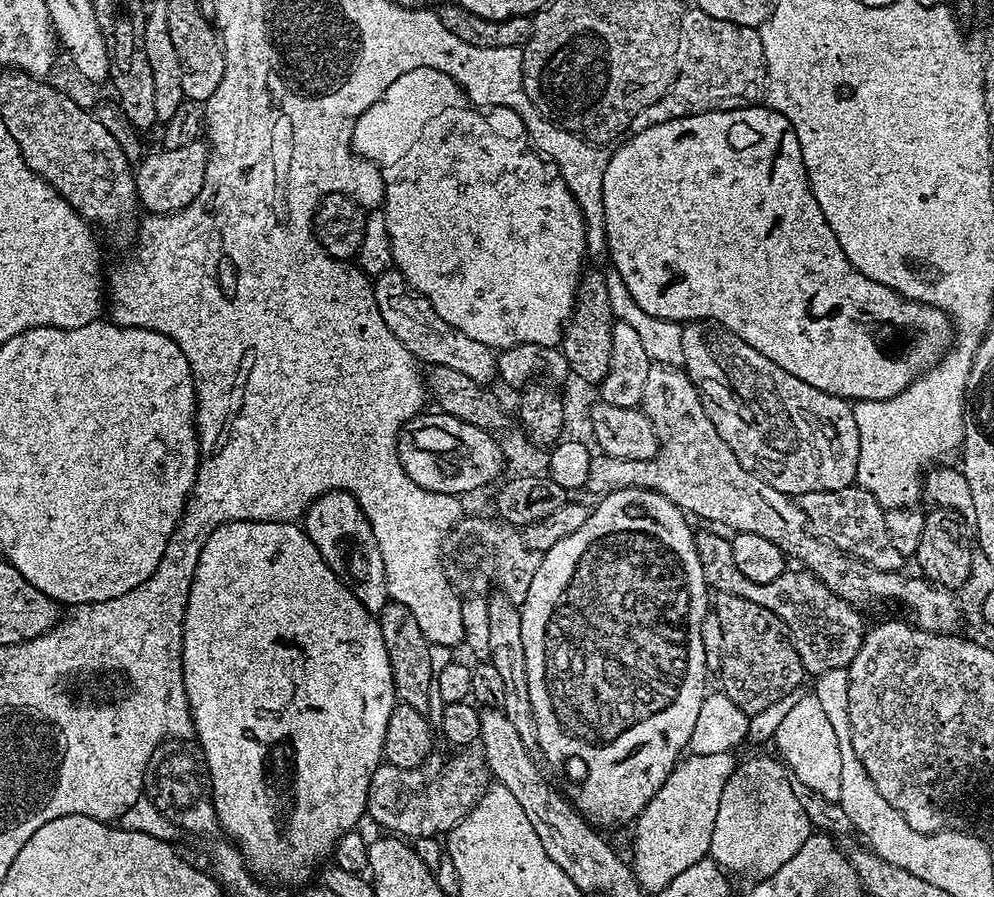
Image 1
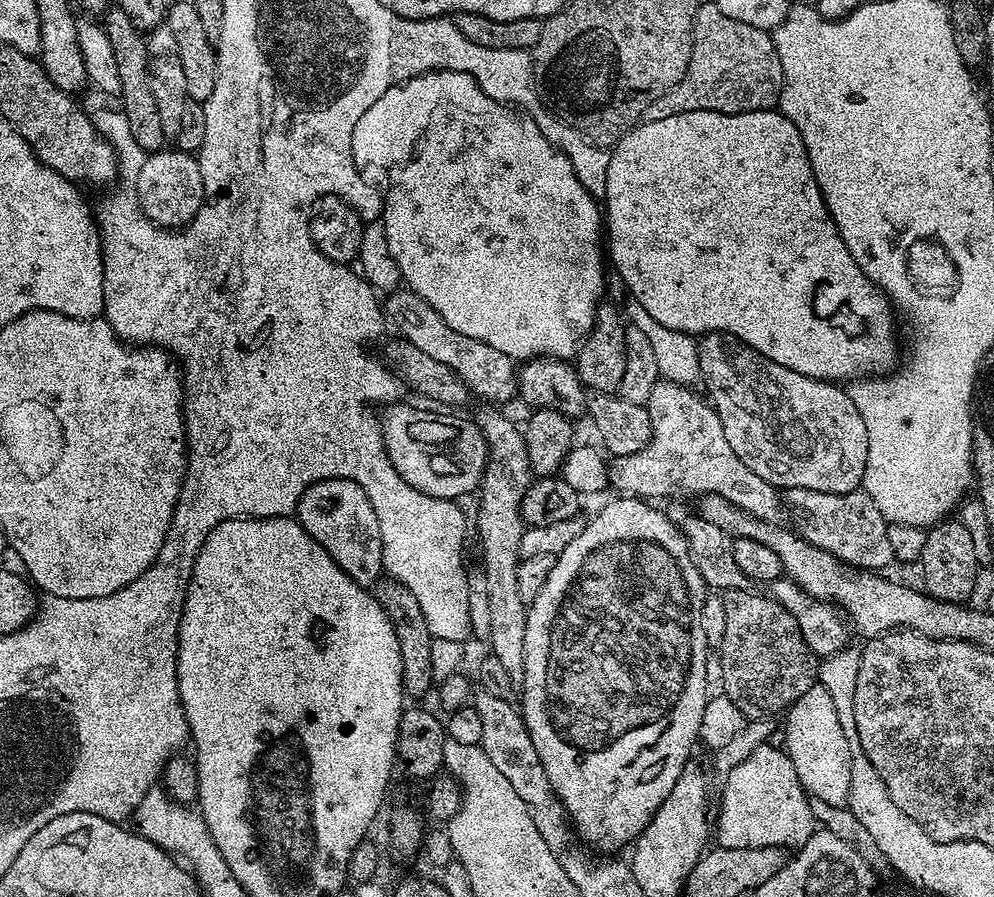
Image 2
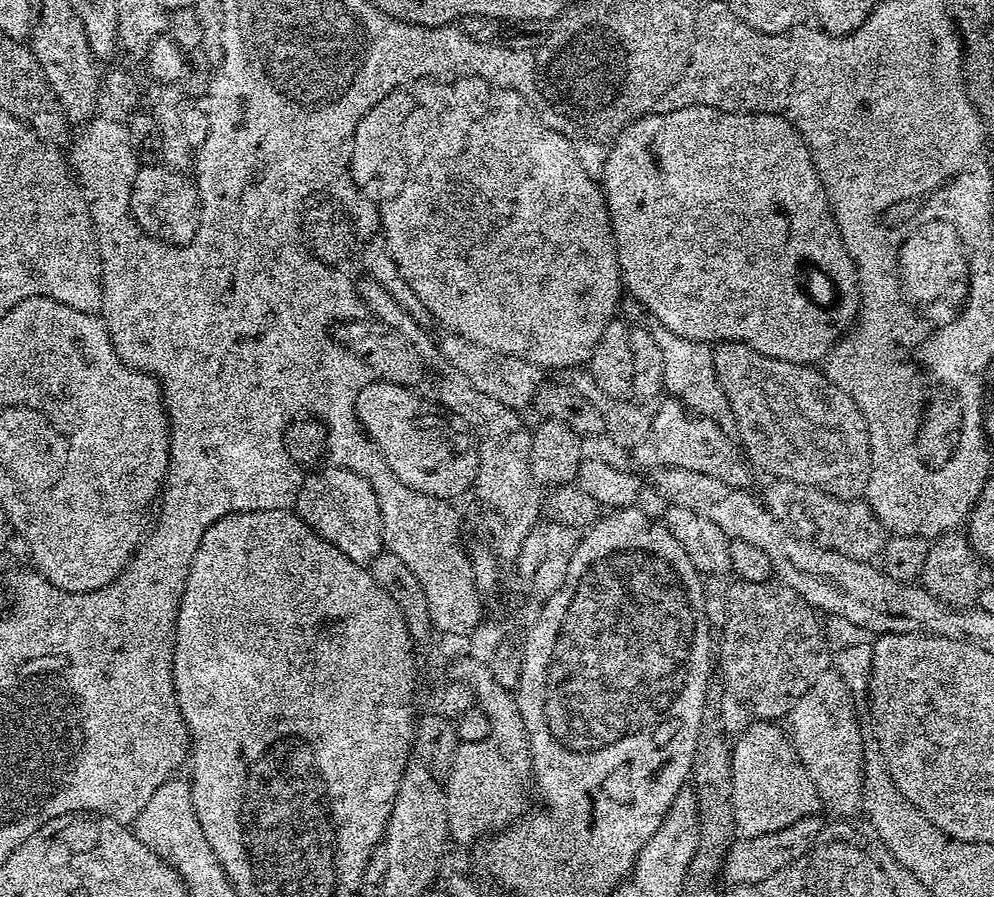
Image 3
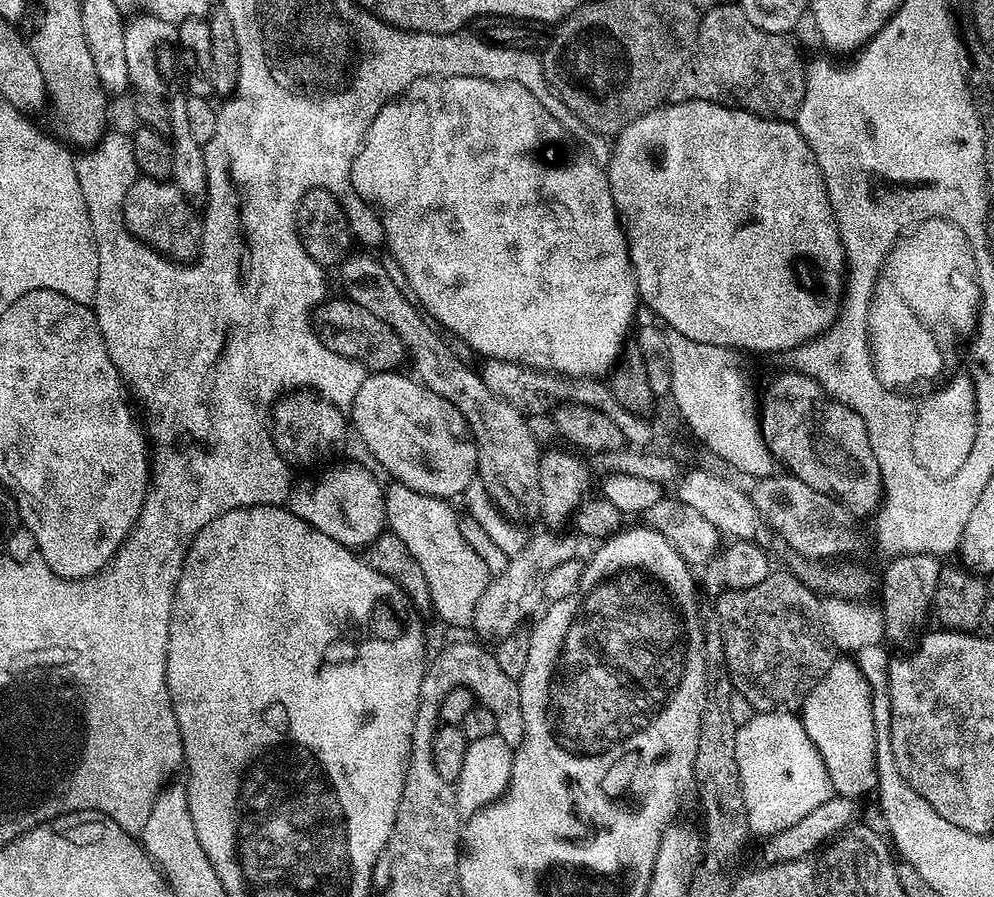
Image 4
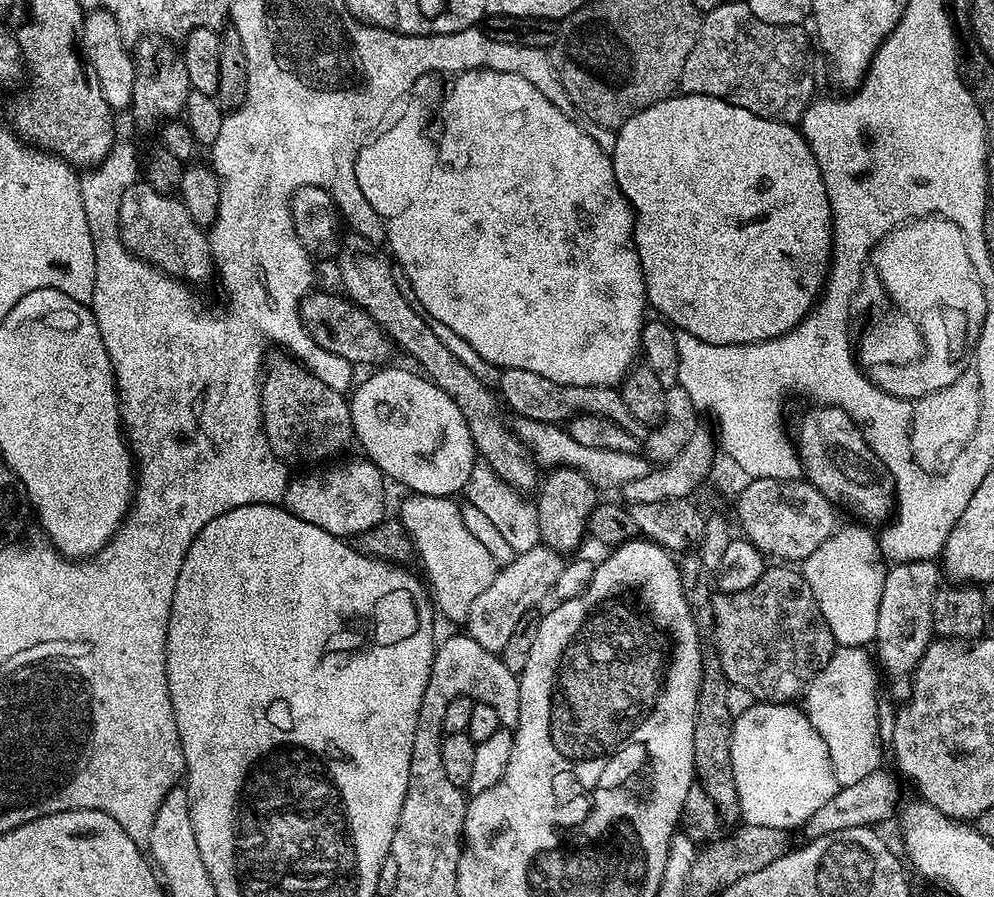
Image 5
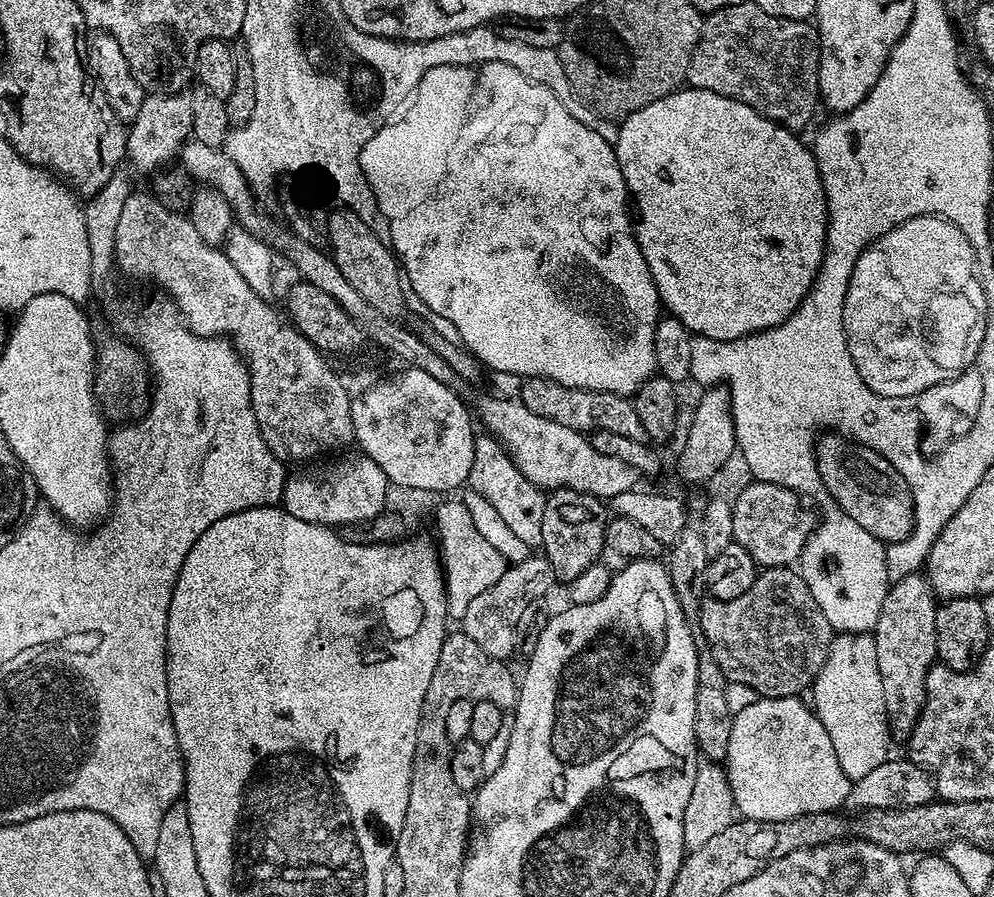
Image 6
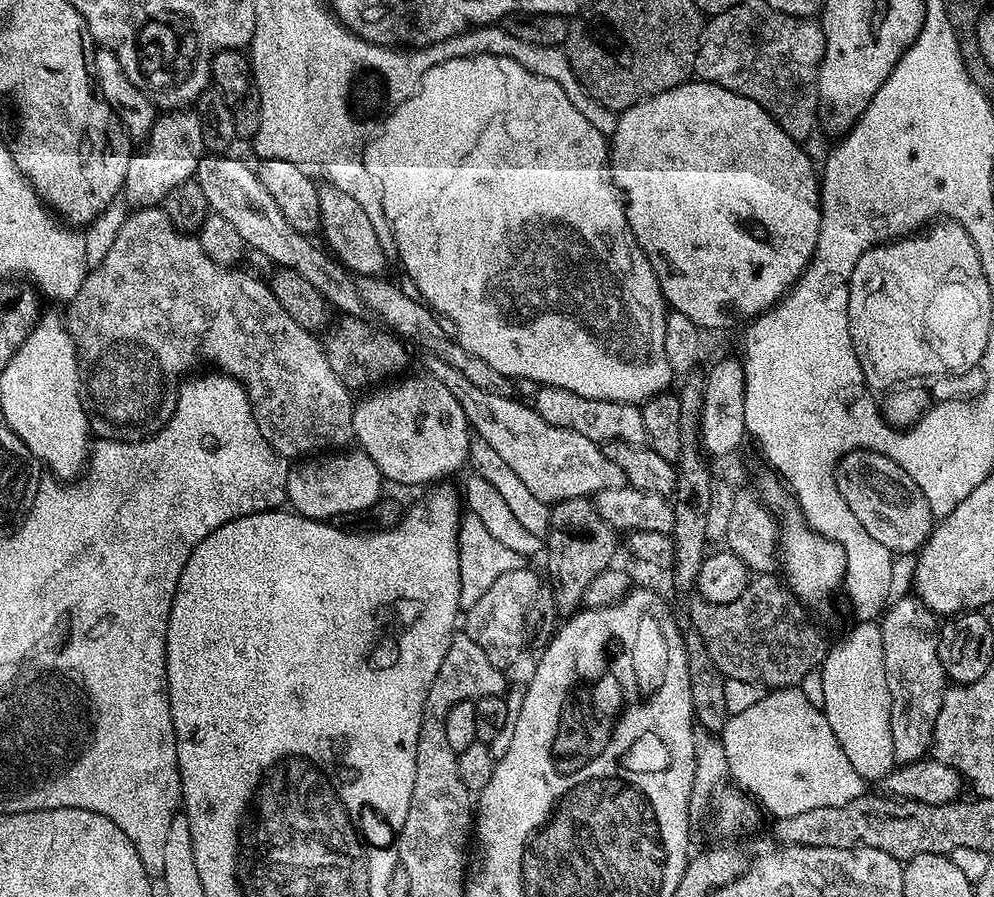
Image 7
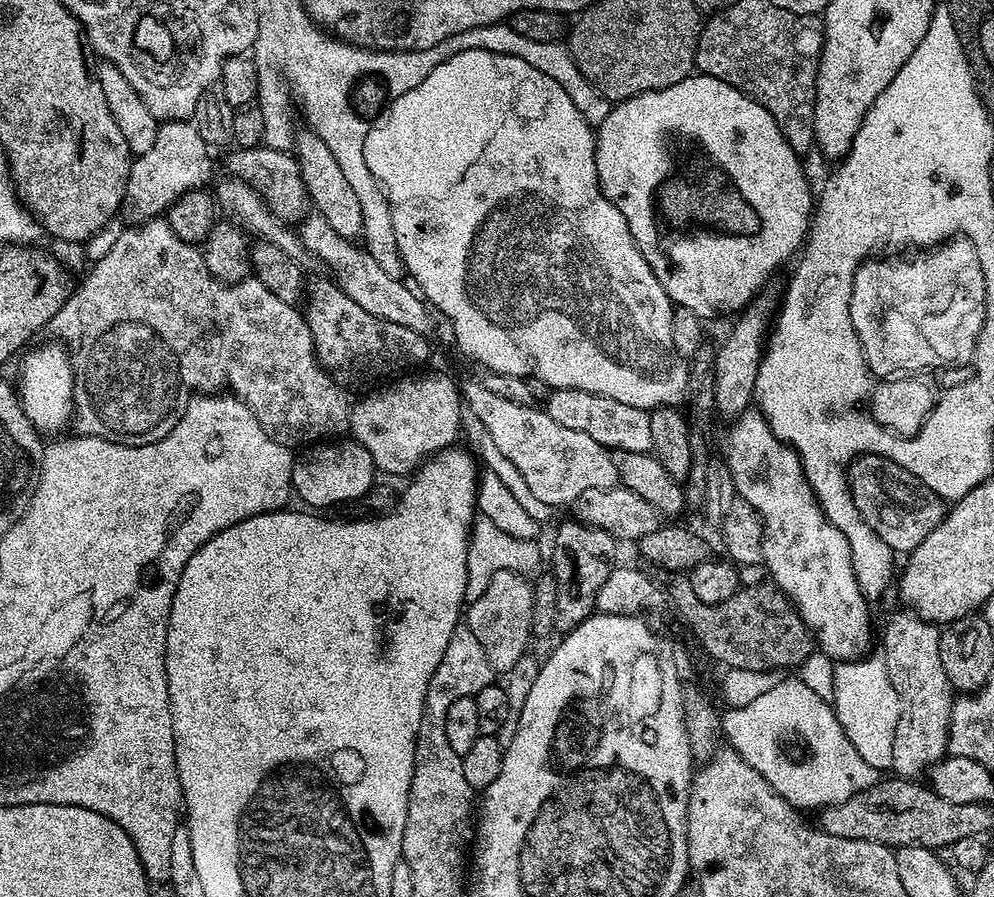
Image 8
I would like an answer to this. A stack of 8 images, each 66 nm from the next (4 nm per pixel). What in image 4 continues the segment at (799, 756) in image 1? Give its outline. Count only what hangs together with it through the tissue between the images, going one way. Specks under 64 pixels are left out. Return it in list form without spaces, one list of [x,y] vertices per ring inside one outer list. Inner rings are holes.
[[[848,658],[833,659],[830,670],[810,690],[802,705],[802,719],[804,730],[820,760],[824,763],[824,769],[828,772],[828,783],[833,793],[845,800],[856,802],[859,796],[864,796],[873,791],[876,786],[876,755],[874,754],[874,726],[876,721],[872,719],[872,693],[868,691],[868,684],[864,681],[859,668]]]

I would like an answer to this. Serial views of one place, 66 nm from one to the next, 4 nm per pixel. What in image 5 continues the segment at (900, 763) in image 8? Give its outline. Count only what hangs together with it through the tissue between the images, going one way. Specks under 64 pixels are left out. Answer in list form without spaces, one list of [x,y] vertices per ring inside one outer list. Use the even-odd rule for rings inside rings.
[[[931,560],[893,563],[885,571],[874,649],[880,655],[880,664],[886,671],[911,673],[932,643],[932,603],[936,589],[942,584],[940,576],[942,577],[941,569]]]

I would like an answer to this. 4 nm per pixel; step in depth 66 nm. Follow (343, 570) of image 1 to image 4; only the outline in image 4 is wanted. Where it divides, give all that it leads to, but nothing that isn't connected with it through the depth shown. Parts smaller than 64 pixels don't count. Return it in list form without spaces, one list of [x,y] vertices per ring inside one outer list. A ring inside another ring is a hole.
[[[346,464],[328,470],[314,478],[300,479],[293,485],[288,499],[289,511],[327,534],[339,545],[353,550],[368,547],[383,535],[386,528],[385,489],[366,468]]]

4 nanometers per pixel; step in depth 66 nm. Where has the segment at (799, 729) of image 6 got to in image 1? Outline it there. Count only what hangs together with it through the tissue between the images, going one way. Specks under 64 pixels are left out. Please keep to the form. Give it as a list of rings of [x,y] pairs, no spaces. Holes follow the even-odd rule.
[[[760,756],[739,765],[725,789],[714,822],[711,859],[725,872],[751,878],[772,876],[786,866],[814,835],[806,811],[795,797],[794,780],[779,759]]]

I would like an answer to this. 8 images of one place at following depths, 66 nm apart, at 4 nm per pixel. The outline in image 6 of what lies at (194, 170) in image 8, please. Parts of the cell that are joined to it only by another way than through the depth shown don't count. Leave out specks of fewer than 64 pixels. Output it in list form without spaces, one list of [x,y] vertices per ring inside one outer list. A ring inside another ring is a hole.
[[[148,94],[142,102],[142,110],[138,110],[138,118],[130,122],[127,129],[128,150],[127,163],[132,163],[140,172],[155,173],[180,155],[180,148],[185,140],[192,136],[192,97],[188,94]]]

